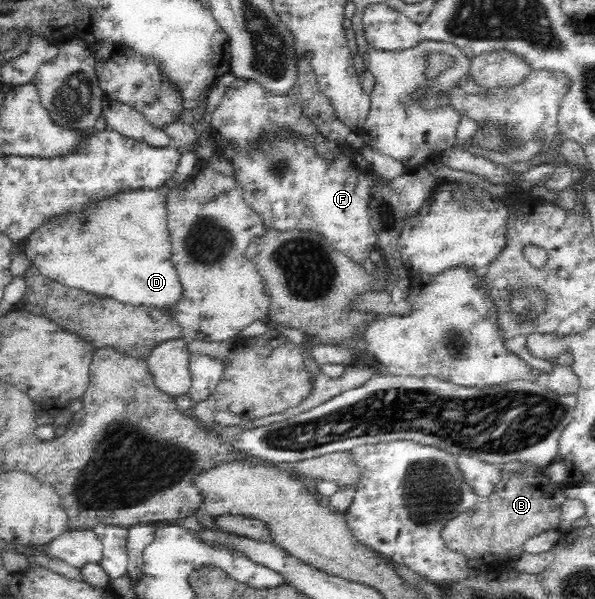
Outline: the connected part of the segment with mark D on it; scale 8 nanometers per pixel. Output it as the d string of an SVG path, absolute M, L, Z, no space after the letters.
M162 186L158 190L153 189L141 189L132 191L119 191L116 195L100 198L96 200L90 200L81 210L76 212L69 211L62 214L56 214L45 219L45 222L34 228L25 241L24 254L30 259L31 263L37 267L37 270L44 276L50 279L56 280L62 285L81 289L90 293L95 293L98 296L106 296L123 304L132 304L136 307L145 307L146 309L160 309L170 311L170 307L177 306L182 302L184 297L184 286L180 282L180 276L171 262L171 239L169 231L167 230L167 215L166 215L166 191L170 188L168 186Z

